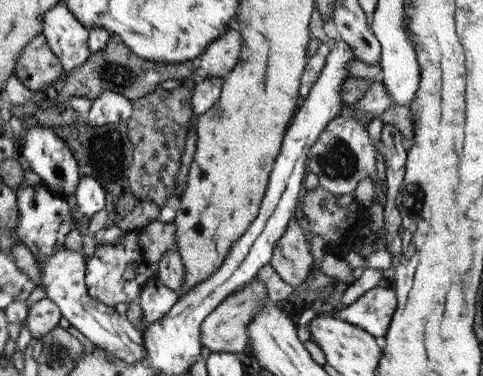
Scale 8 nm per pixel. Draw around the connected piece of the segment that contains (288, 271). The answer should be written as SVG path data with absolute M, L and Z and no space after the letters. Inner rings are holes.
M295 218L287 221L283 234L275 241L268 262L279 278L291 286L297 286L305 280L313 268L313 257L305 242L302 226Z

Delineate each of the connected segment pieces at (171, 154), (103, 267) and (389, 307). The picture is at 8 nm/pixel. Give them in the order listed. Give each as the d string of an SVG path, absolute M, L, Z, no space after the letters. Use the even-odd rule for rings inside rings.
M176 87L169 91L158 89L136 99L133 104L134 111L125 121L131 146L135 148L127 168L126 184L138 202L149 200L161 208L163 201L174 193L186 136L193 126L190 122L193 110L191 92Z
M153 219L137 230L123 233L115 245L103 244L94 248L93 255L85 261L84 283L86 293L101 304L115 306L138 301L143 285L155 277L159 259L166 250L175 250L175 225Z
M375 285L363 292L356 301L346 308L333 312L336 318L340 318L371 336L383 336L387 332L391 315L396 308L394 290Z

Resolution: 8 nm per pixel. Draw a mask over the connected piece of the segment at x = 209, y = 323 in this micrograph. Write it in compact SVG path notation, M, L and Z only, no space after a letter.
M251 279L236 289L227 298L224 298L218 306L202 320L199 338L202 346L210 352L230 352L242 355L246 352L247 342L247 323L255 315L257 310L261 310L267 303L265 285L258 279Z

